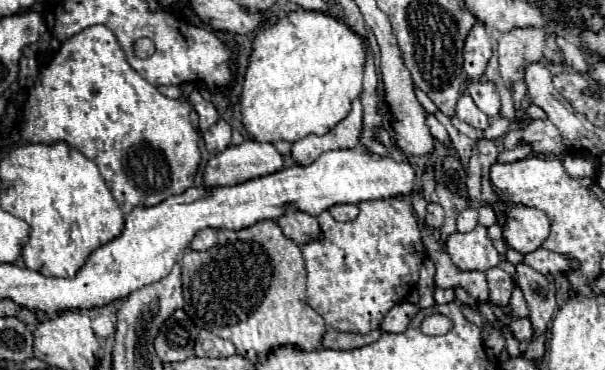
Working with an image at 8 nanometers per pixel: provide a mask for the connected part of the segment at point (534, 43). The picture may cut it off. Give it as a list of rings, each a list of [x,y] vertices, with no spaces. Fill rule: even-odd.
[[[512,28],[498,40],[500,74],[510,88],[512,82],[524,78],[524,68],[530,62],[542,60],[548,34],[540,28]]]

